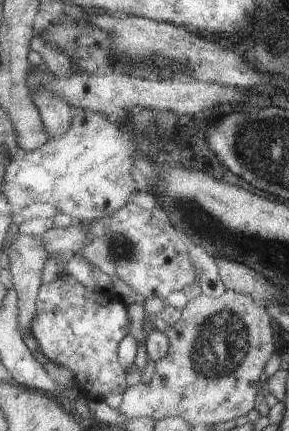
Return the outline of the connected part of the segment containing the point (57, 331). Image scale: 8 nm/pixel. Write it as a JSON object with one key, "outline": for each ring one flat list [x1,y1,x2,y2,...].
{"outline":[[67,271,40,287,37,315,31,333,43,354,57,365,70,369,82,394,104,399,127,391,125,368,119,365,118,349,129,335,131,320,127,304,113,291,89,291]]}

